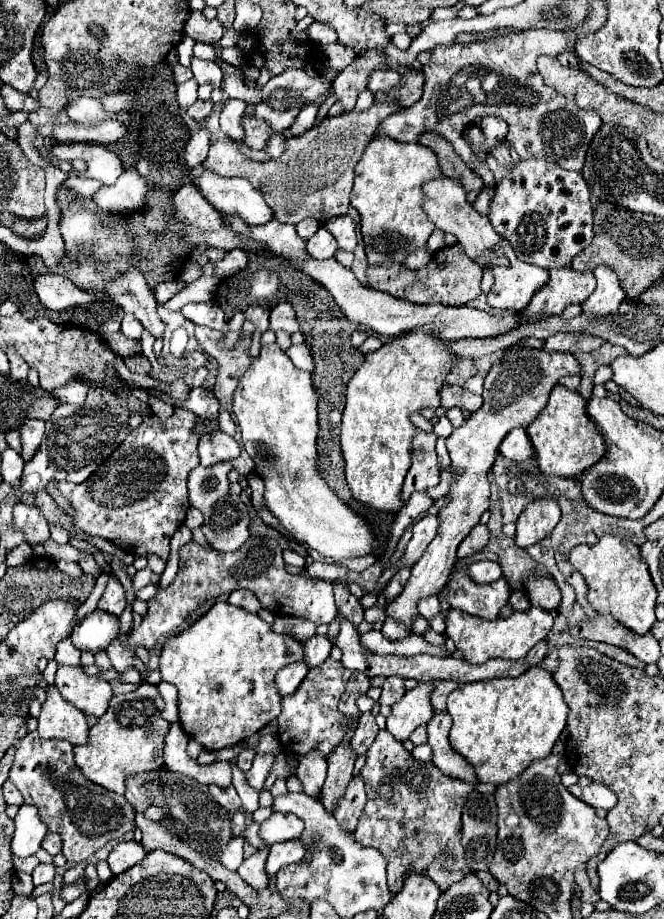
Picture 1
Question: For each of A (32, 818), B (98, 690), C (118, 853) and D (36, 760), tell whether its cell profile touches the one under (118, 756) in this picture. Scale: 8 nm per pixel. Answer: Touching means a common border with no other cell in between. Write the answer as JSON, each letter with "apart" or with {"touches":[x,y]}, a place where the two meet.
{"A":"apart","B":{"touches":[107,707]},"C":"apart","D":{"touches":[91,780]}}

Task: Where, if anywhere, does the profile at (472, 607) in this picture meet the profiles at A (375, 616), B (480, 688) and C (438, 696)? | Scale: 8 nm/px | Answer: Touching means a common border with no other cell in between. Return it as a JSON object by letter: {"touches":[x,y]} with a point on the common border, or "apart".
{"A":"apart","B":"apart","C":"apart"}

